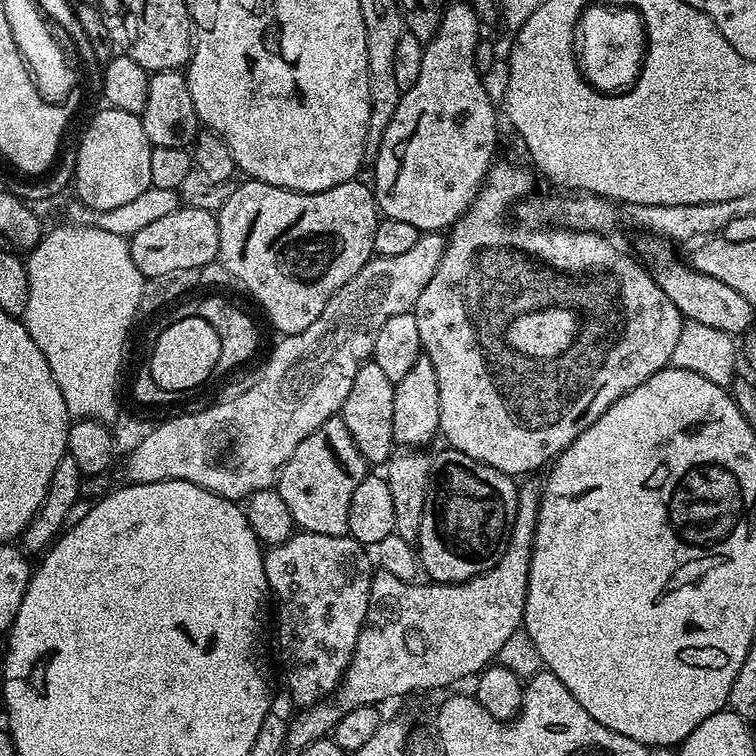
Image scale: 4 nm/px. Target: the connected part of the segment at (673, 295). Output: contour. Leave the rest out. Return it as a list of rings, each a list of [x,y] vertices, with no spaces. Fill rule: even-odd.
[[[644,234],[639,237],[635,255],[641,264],[651,272],[654,282],[662,286],[666,298],[678,306],[680,315],[685,321],[693,320],[706,326],[712,326],[716,330],[724,331],[733,338],[747,333],[753,327],[752,312],[754,306],[738,290],[726,286],[726,282],[718,282],[718,278],[710,278],[702,274],[697,268],[692,267],[691,263],[682,261],[676,257],[673,241],[664,239],[663,236]]]

